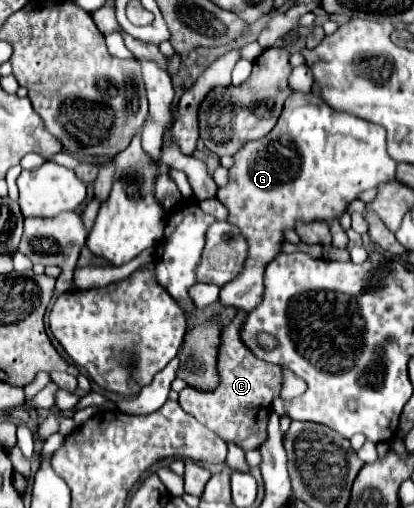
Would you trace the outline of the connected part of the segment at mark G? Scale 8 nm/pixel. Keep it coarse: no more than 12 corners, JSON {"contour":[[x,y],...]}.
{"contour":[[294,92],[218,200],[252,312],[296,220],[330,222],[398,162],[382,126]]}

